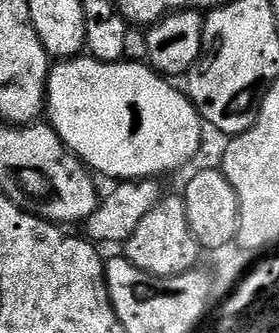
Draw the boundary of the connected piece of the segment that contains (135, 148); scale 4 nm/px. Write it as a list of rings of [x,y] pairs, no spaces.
[[[79,56],[59,61],[51,69],[46,79],[44,114],[66,149],[95,175],[103,174],[113,180],[157,179],[162,176],[158,174],[188,165],[202,146],[202,117],[189,97],[174,86],[177,85],[151,70],[146,62],[98,62],[89,56]]]

